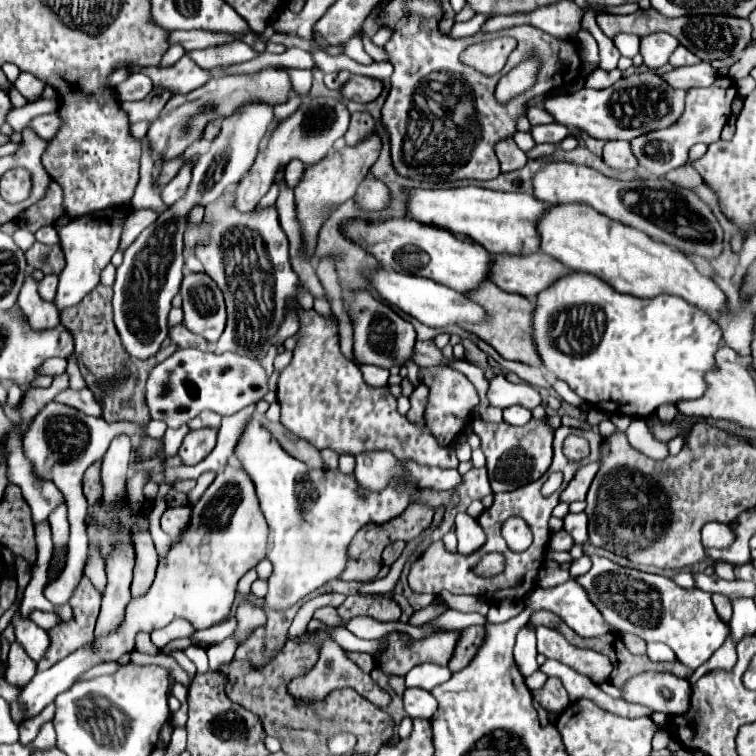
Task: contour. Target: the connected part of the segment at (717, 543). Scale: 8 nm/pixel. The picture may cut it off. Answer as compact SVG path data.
M708 522L704 528L702 528L702 544L706 548L726 548L730 542L730 528L728 524L722 524L722 522Z

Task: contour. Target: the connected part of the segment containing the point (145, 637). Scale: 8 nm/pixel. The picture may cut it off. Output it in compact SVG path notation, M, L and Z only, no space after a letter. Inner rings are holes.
M140 632L140 634L136 636L136 650L138 650L138 652L146 652L146 654L160 654L158 648L150 642L150 635L144 632Z

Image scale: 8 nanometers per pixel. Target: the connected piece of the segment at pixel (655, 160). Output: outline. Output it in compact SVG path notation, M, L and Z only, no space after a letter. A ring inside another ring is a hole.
M718 76L716 82L708 88L690 88L686 92L686 112L682 112L680 120L670 124L670 128L660 128L656 132L648 132L634 138L630 142L634 156L644 168L648 168L652 174L658 174L658 176L684 166L688 162L688 150L694 144L698 142L712 144L720 138L720 132L732 114L730 106L736 96L738 96L736 84L728 76Z

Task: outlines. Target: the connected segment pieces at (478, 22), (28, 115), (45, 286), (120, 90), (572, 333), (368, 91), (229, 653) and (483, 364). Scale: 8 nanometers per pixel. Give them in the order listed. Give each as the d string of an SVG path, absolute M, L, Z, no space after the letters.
M475 13L469 21L454 24L449 34L452 38L472 36L481 29L481 26L491 16L492 15Z
M36 100L36 102L28 102L22 108L14 108L8 114L8 124L16 130L22 132L22 128L26 128L26 124L38 116L38 114L46 114L46 112L54 112L58 110L58 100Z
M50 274L50 276L44 276L42 282L38 284L38 294L42 300L54 300L56 288L58 288L58 274Z
M137 72L118 84L115 92L120 102L142 100L152 92L152 80L144 76L143 72Z
M572 272L566 280L558 280L534 302L534 344L542 364L558 380L566 382L590 406L604 414L626 414L632 418L648 418L662 404L700 398L706 392L704 372L714 368L714 354L722 338L720 326L694 304L686 304L680 296L656 296L654 300L638 300L610 288L604 280L588 272Z
M350 76L350 80L340 90L340 94L344 98L362 102L362 104L376 100L380 92L382 92L382 82L378 82L374 78L366 78L366 76Z
M236 636L226 638L224 642L208 648L208 658L210 658L210 670L218 670L222 664L230 662L234 658L236 648L240 646L240 640Z
M466 338L466 340L462 340L462 344L464 344L464 348L466 348L466 356L468 356L468 360L472 362L472 364L478 364L482 370L484 370L484 374L486 374L486 378L488 380L492 380L494 378L494 370L488 366L488 356L470 340L470 338Z

